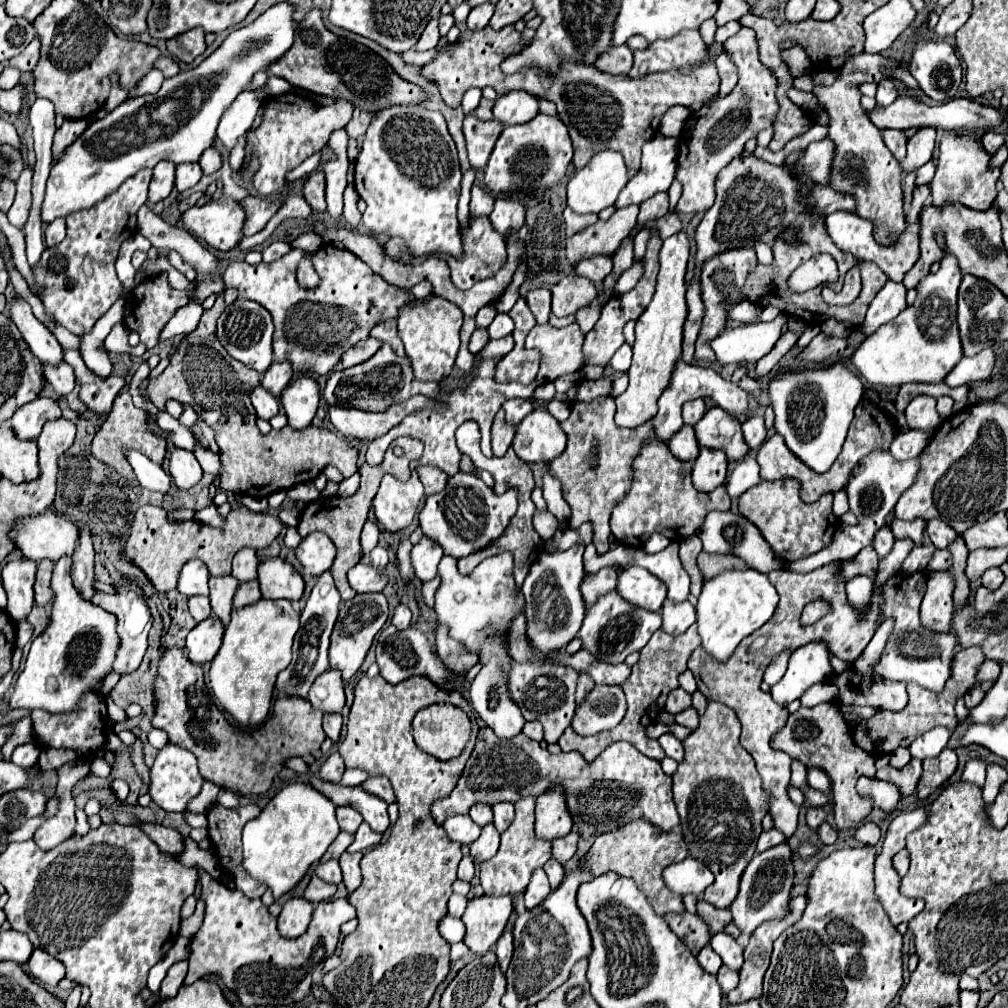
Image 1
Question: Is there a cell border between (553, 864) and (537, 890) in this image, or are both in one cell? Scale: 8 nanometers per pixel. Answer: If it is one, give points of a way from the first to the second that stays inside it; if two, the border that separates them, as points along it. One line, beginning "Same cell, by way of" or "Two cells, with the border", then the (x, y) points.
Two cells, with the border (543, 867), (543, 869), (546, 871), (546, 874), (548, 875), (548, 880), (553, 891)

